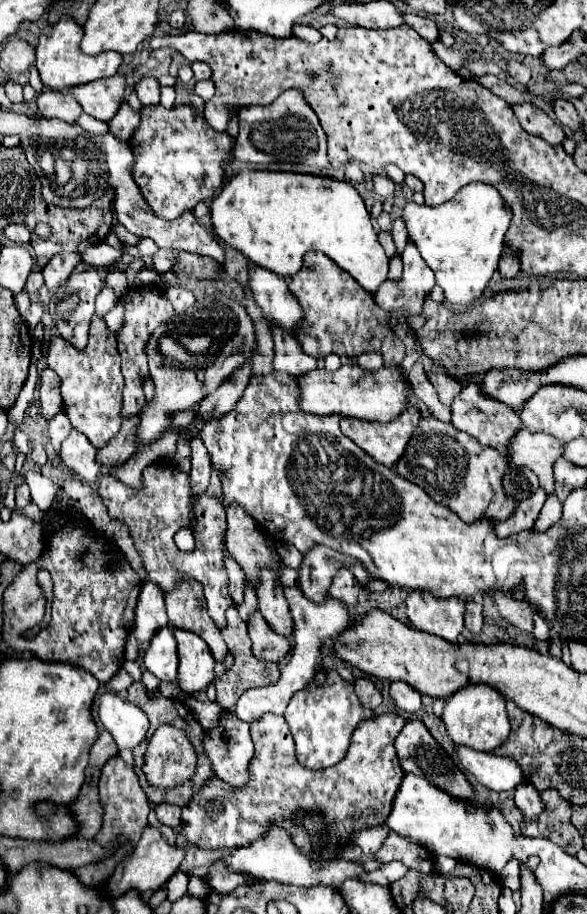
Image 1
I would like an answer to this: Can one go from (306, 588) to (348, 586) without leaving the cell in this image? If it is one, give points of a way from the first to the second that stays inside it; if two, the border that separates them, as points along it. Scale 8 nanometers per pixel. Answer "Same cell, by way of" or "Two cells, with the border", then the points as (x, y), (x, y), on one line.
Two cells, with the border (328, 596), (329, 588), (331, 587), (334, 575), (337, 575), (337, 572), (340, 569), (349, 569), (350, 573), (353, 573), (353, 576), (363, 586)

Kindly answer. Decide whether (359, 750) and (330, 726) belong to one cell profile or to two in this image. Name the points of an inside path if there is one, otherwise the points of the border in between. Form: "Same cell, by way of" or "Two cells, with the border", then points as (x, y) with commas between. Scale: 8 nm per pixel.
Two cells, with the border (334, 765), (340, 762), (345, 757), (345, 754), (347, 754), (351, 743), (351, 736), (357, 724), (366, 720)

